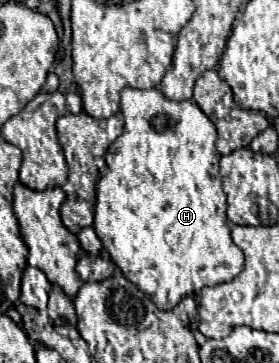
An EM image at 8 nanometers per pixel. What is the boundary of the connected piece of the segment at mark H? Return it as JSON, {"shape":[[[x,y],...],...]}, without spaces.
{"shape":[[[123,88],[121,114],[125,128],[105,154],[109,170],[97,182],[93,228],[123,276],[137,284],[161,310],[171,310],[181,298],[197,296],[203,286],[231,280],[241,272],[245,262],[227,226],[227,200],[221,188],[219,156],[215,150],[217,128],[193,100],[173,102],[157,88]]]}

